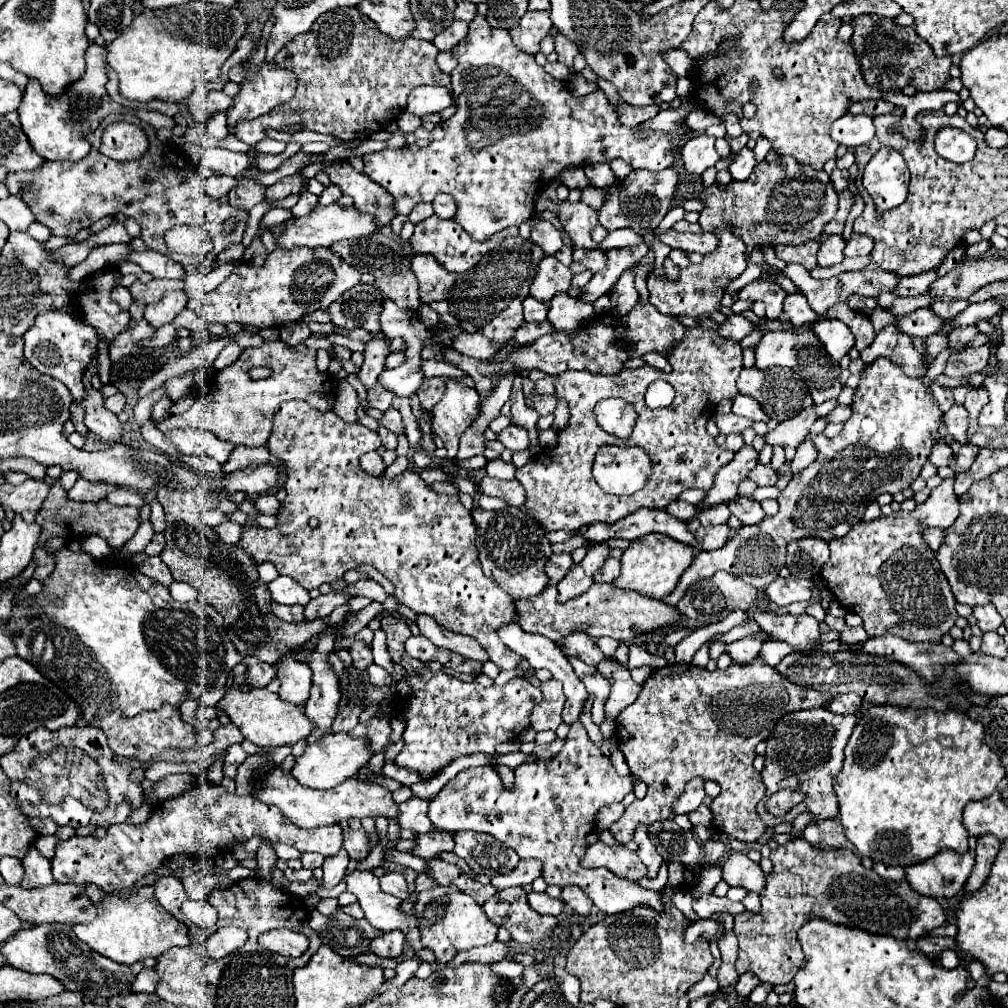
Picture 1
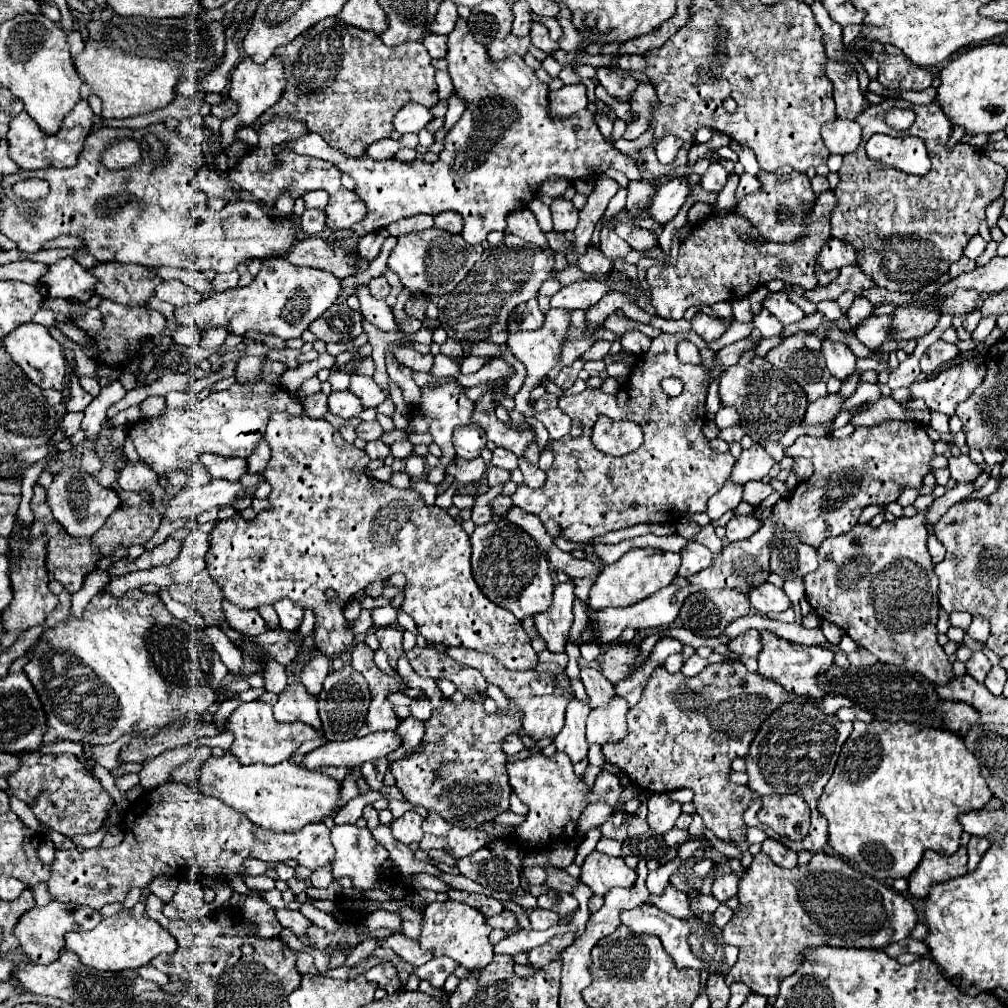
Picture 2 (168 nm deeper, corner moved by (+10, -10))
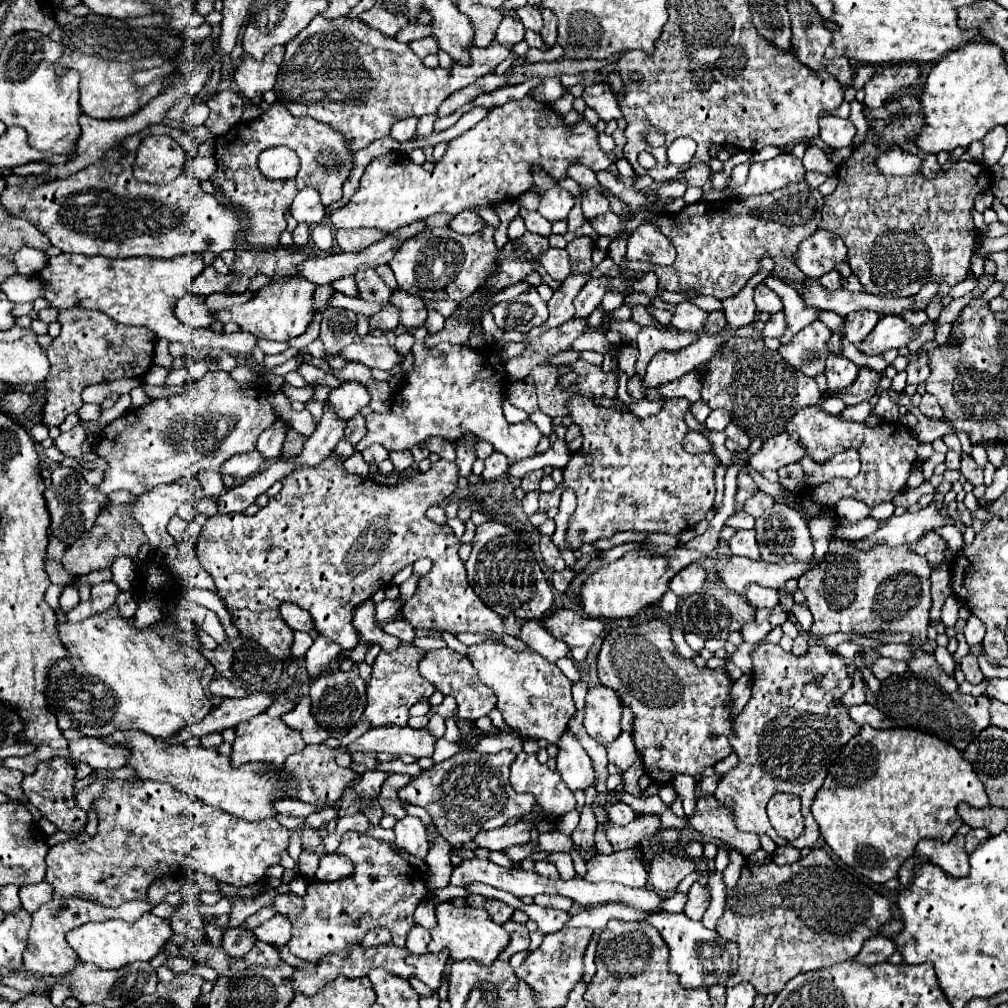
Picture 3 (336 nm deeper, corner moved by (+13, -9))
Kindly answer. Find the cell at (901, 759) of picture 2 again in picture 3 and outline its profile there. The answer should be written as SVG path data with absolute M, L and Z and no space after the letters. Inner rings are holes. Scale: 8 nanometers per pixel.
M863 725L861 731L855 737L851 737L849 743L843 747L841 755L831 763L827 779L825 779L823 787L817 791L815 801L811 805L811 813L813 813L815 821L819 823L821 837L825 839L825 843L833 849L833 853L843 863L847 863L851 869L855 869L859 875L871 879L873 883L885 883L885 881L897 877L899 867L905 863L905 859L909 859L915 853L915 847L921 839L935 839L935 841L947 843L947 839L951 839L957 833L957 829L963 825L963 821L957 819L959 817L957 815L957 805L959 803L969 803L971 807L987 807L989 799L987 799L985 787L983 787L983 783L979 783L979 777L975 775L971 763L967 763L955 747L951 747L947 741L941 741L935 735L927 735L927 733L921 733L921 731L915 731L915 729L873 729L869 725Z

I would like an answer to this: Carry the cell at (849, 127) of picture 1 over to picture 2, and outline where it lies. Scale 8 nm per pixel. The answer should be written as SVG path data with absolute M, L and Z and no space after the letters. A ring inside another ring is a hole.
M832 120L822 126L822 140L830 154L848 154L854 152L860 144L862 130L854 120Z

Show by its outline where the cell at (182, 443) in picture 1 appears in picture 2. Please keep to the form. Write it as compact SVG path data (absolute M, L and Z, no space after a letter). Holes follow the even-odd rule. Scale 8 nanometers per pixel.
M204 454L200 462L208 468L208 472L214 478L222 480L240 480L246 474L246 460L244 458L222 458L222 456L212 456Z

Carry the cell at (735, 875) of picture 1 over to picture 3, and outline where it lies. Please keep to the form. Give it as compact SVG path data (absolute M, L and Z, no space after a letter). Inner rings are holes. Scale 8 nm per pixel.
M693 883L689 889L689 901L685 905L685 915L699 921L703 917L703 913L707 911L711 903L711 893L709 893L709 885L699 885Z

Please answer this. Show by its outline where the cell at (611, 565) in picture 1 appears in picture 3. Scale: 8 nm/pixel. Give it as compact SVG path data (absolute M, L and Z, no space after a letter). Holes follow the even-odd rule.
M541 535L539 551L543 561L545 561L545 565L547 565L551 571L563 571L563 569L565 569L565 561L561 559L561 553L559 553L559 549L553 545L551 537Z

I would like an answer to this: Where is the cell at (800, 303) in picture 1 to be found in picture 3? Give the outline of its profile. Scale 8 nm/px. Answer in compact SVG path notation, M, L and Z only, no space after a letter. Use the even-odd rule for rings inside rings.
M765 285L755 287L755 305L761 313L769 313L769 315L773 315L775 311L783 311L781 297L771 289L767 289Z

